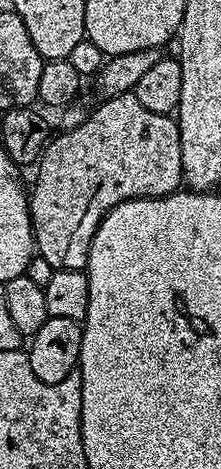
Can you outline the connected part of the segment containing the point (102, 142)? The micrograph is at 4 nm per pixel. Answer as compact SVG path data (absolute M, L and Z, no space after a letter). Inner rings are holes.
M134 94L115 96L97 105L78 126L49 139L48 147L44 149L35 169L36 185L30 188L28 213L32 215L34 248L54 270L87 269L92 239L102 218L111 208L127 200L169 196L181 187L184 178L180 125L171 115L146 110Z

